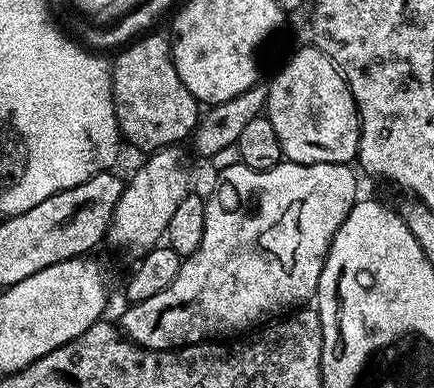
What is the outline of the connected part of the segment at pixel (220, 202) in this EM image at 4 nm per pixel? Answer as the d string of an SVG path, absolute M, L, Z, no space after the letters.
M283 160L282 164L276 167L265 169L264 171L256 171L255 169L249 169L247 165L241 163L233 164L228 166L219 175L218 182L215 183L210 197L208 193L208 196L205 198L204 239L200 239L200 247L191 257L183 260L176 279L172 279L172 283L168 283L168 287L164 287L164 291L160 291L160 295L152 295L152 299L133 302L129 307L126 307L130 309L126 309L122 313L122 321L120 320L122 332L138 345L143 345L145 349L181 349L183 345L197 345L200 341L222 339L227 335L242 335L247 331L253 330L263 320L261 317L265 313L278 315L283 311L293 310L295 307L309 302L306 300L309 297L311 300L318 292L320 271L326 262L326 256L330 250L332 239L336 235L340 223L344 223L348 211L360 197L360 193L358 193L358 181L354 178L353 168L350 165L337 165L336 163L297 165L295 161Z

